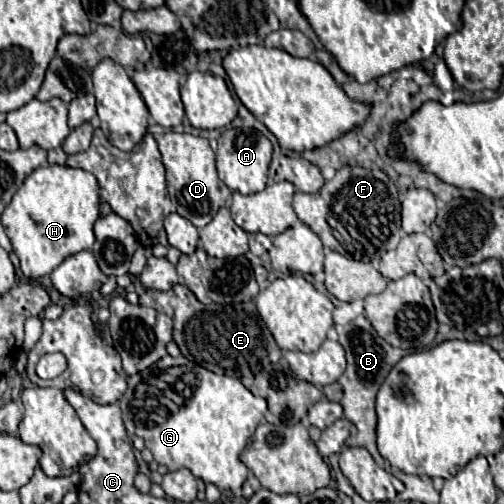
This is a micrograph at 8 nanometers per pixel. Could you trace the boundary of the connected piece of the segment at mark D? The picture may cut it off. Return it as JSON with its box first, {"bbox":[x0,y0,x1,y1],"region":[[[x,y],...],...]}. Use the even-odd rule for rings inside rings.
{"bbox":[156,131,230,229],"region":[[[166,131],[158,135],[156,141],[162,153],[162,163],[166,167],[166,185],[176,213],[186,217],[194,227],[202,229],[214,219],[218,209],[224,207],[226,199],[230,197],[230,189],[218,179],[214,151],[210,149],[208,139]]]}

